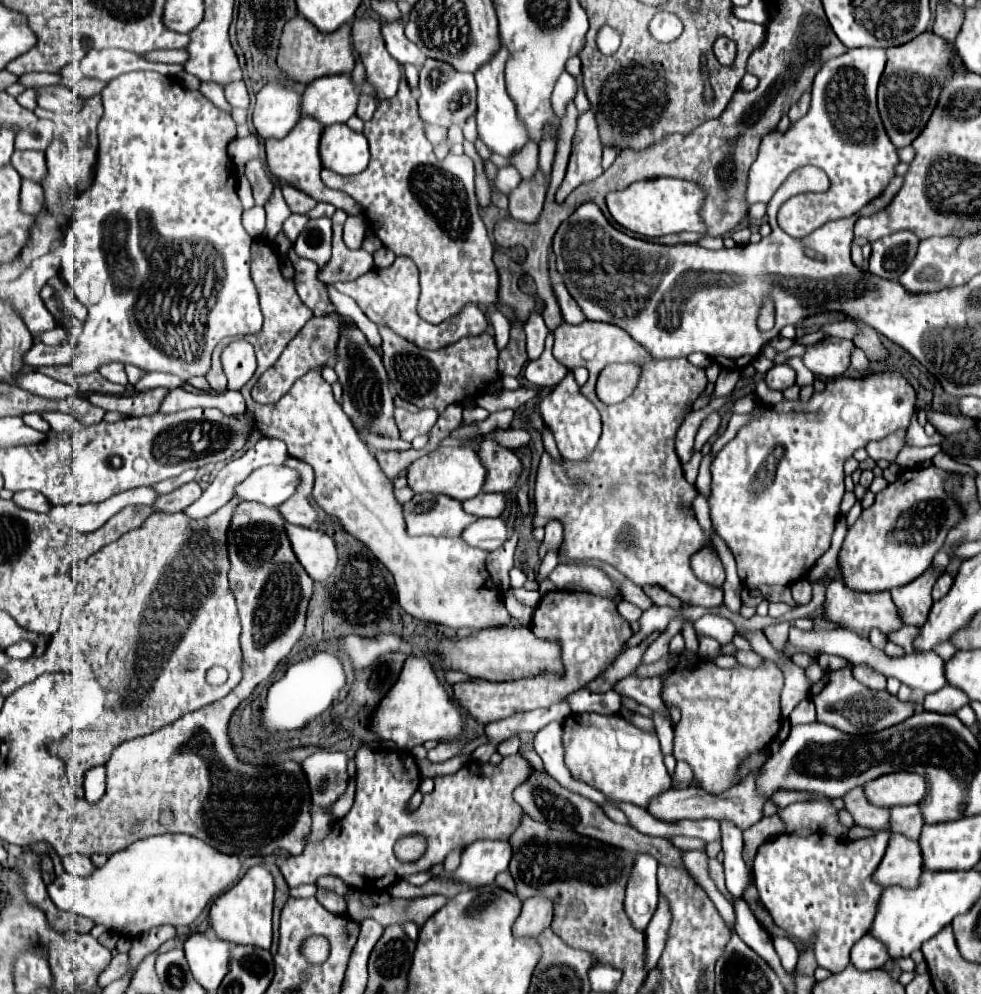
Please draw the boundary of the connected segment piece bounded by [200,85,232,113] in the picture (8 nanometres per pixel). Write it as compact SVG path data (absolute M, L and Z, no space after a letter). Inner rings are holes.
M200 85L200 93L206 99L210 99L218 109L222 109L226 113L232 111L232 107L228 105L228 101L224 99L224 87L222 85Z

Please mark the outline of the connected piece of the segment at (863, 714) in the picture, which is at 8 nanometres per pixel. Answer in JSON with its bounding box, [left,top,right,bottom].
[810,667,916,735]

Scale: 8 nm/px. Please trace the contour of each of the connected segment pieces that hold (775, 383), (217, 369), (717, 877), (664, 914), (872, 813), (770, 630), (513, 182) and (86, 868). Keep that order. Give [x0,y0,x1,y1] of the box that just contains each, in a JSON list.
[[764,365,796,391],[206,339,228,391],[709,858,734,904],[646,897,670,973],[844,789,890,831],[764,621,790,653],[496,167,520,195],[62,855,94,877]]

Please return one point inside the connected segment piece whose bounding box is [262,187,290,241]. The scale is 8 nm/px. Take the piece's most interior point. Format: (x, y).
(276, 209)

